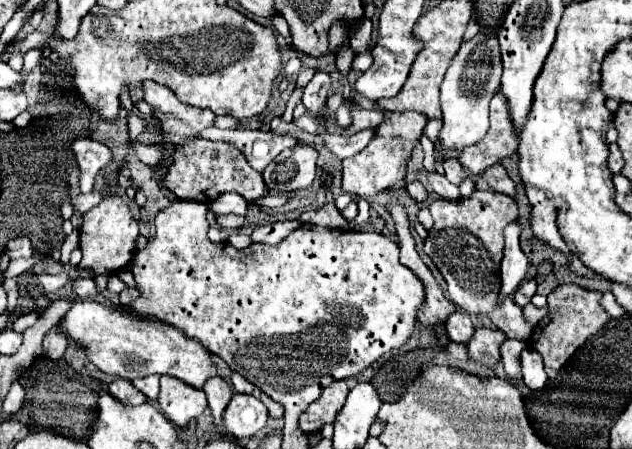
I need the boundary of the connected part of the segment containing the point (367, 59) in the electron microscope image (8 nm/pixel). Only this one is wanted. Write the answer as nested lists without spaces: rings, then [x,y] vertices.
[[[370,52],[358,54],[351,64],[351,69],[362,73],[363,71],[369,69],[369,67],[372,65],[372,62],[373,57]]]

